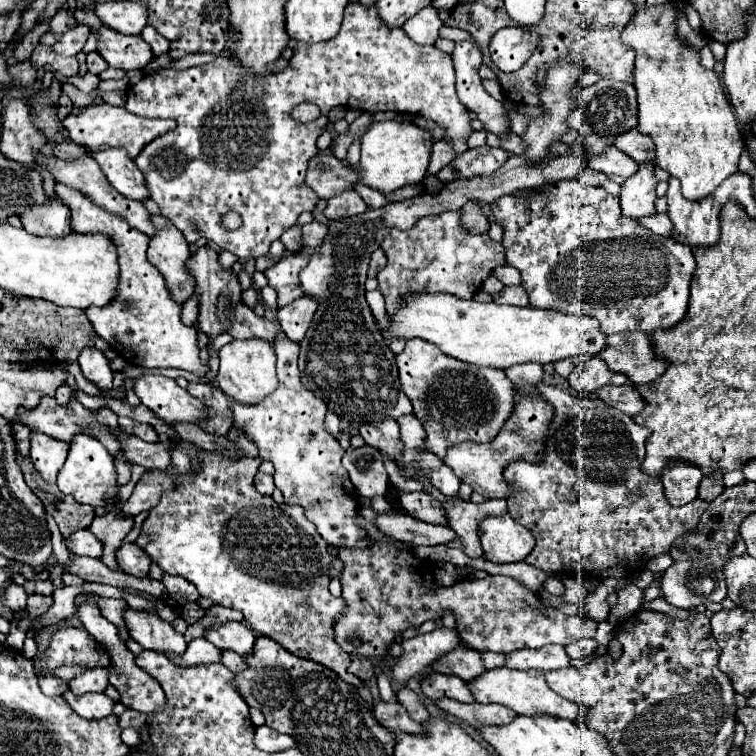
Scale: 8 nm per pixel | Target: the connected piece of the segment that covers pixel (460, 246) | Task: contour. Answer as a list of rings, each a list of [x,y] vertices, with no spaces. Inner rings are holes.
[[[443,211],[439,215],[433,215],[431,221],[417,221],[411,229],[401,231],[397,227],[391,229],[391,233],[383,239],[381,249],[387,255],[387,265],[379,271],[379,291],[385,297],[387,315],[393,317],[399,311],[399,305],[403,305],[403,299],[411,293],[449,293],[461,299],[473,299],[473,295],[479,291],[481,283],[493,273],[495,267],[505,265],[505,249],[501,243],[493,241],[487,233],[469,233],[461,225],[463,211]]]

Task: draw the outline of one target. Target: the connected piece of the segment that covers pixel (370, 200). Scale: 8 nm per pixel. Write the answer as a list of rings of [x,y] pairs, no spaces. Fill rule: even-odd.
[[[355,183],[355,185],[353,185],[353,189],[361,195],[361,199],[365,201],[365,205],[367,205],[369,209],[381,209],[381,207],[385,207],[385,205],[389,205],[389,203],[391,203],[385,195],[377,193],[377,191],[373,191],[373,189],[369,189],[369,187],[365,187],[365,185],[361,185],[361,183]]]

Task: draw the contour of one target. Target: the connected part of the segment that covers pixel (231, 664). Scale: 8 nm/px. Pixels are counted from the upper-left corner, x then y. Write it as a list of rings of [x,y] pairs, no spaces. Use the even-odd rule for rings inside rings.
[[[223,651],[223,657],[221,657],[221,663],[225,667],[229,667],[233,673],[241,673],[241,669],[247,669],[247,663],[241,655],[233,653],[233,651]]]

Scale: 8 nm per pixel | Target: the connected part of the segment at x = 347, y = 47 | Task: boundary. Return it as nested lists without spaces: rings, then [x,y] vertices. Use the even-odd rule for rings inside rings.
[[[359,3],[347,5],[337,37],[313,45],[297,43],[287,69],[281,73],[253,77],[253,73],[245,71],[233,57],[219,55],[211,63],[199,67],[183,71],[161,69],[145,75],[129,89],[125,109],[141,117],[161,117],[177,123],[175,131],[153,139],[135,159],[145,177],[151,199],[159,205],[159,211],[185,235],[187,243],[195,243],[195,229],[191,229],[191,221],[195,221],[201,237],[215,241],[223,251],[231,251],[243,261],[265,255],[269,245],[277,241],[283,231],[293,227],[303,211],[315,209],[319,197],[305,185],[305,171],[309,159],[317,155],[315,141],[323,133],[327,113],[335,105],[349,109],[355,107],[369,113],[411,113],[431,119],[445,129],[443,141],[455,149],[455,157],[465,153],[465,131],[473,133],[469,109],[457,101],[451,55],[439,51],[437,47],[413,43],[403,29],[389,31],[389,27],[381,23],[375,7],[367,9]],[[303,101],[315,103],[321,109],[321,117],[311,123],[295,121],[291,111]],[[227,211],[237,211],[241,215],[243,223],[239,229],[227,231],[221,227],[221,215]]]

